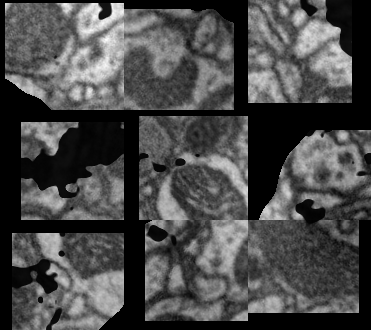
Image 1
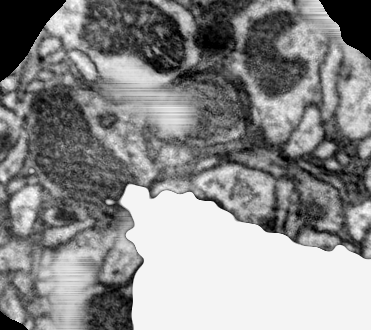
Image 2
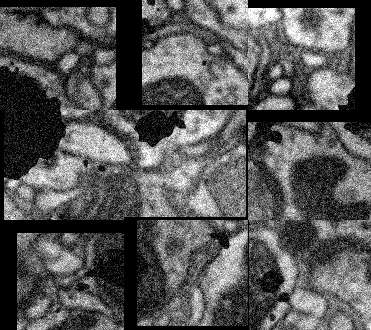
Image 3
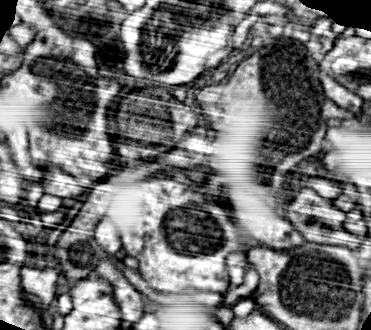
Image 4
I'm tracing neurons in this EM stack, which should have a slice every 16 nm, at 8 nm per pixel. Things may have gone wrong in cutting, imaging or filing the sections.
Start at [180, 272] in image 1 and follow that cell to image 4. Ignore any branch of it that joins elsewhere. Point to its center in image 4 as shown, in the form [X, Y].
[242, 307]

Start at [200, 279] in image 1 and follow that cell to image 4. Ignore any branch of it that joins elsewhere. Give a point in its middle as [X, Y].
[235, 266]

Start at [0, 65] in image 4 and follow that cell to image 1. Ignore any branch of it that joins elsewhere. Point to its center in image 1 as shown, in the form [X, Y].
[205, 29]

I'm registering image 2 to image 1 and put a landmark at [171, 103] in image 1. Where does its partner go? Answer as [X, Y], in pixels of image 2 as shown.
[249, 38]

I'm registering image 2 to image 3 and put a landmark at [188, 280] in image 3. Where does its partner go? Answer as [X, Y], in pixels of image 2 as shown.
[94, 86]

